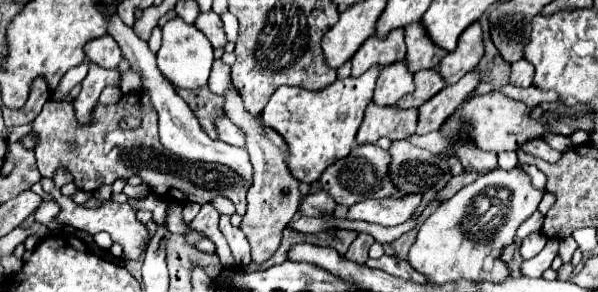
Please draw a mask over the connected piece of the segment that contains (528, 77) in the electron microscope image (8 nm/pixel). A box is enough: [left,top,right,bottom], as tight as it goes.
[510,60,534,88]

